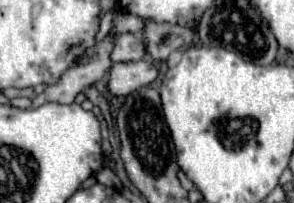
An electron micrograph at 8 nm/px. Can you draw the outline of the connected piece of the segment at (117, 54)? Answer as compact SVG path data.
M120 34L114 40L114 48L112 48L112 62L132 62L132 60L140 60L146 56L144 50L144 42L140 42L140 36L136 34Z

